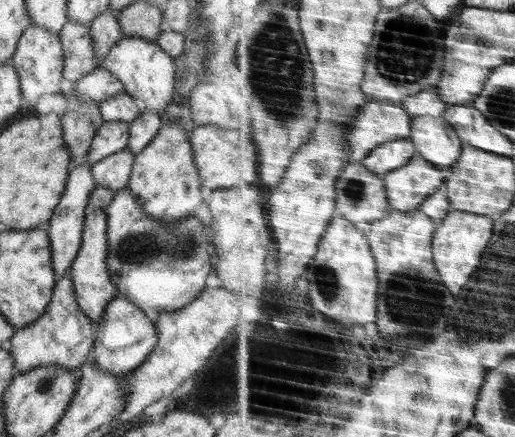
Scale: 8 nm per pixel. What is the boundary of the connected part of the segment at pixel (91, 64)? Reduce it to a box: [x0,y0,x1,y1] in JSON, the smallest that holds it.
[58,21,100,82]

